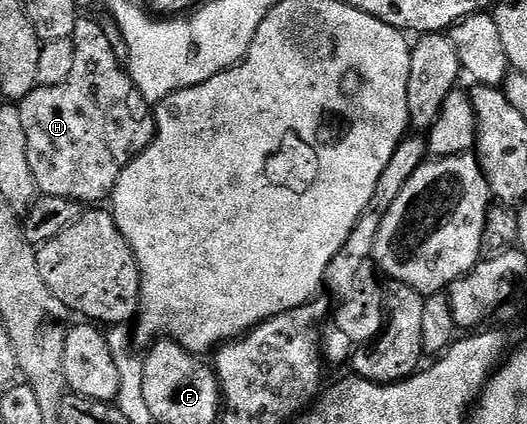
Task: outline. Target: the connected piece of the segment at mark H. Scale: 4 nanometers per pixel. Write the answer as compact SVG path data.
M80 18L73 33L75 53L69 76L56 84L37 86L26 98L18 101L21 126L25 126L25 142L29 164L40 193L83 200L103 200L110 197L119 175L134 156L138 156L155 138L155 113L152 105L131 81L124 61L114 54L98 19Z

